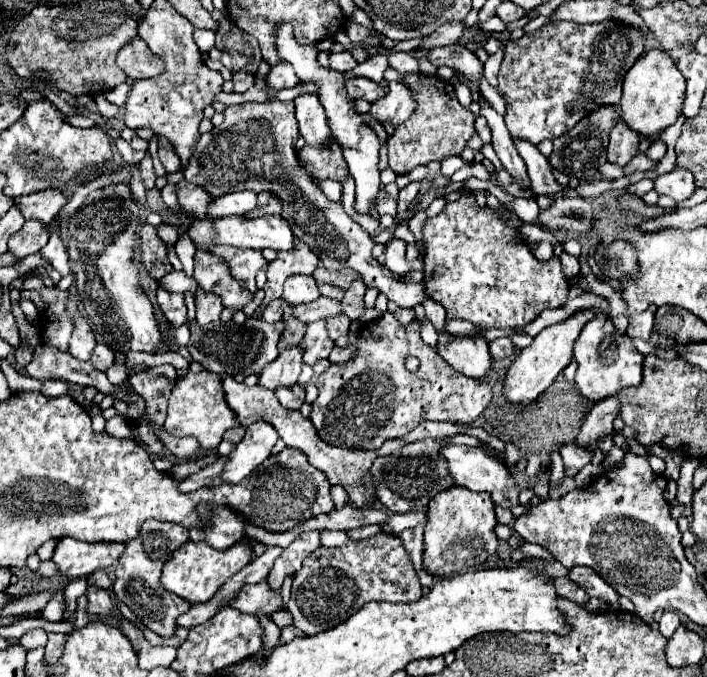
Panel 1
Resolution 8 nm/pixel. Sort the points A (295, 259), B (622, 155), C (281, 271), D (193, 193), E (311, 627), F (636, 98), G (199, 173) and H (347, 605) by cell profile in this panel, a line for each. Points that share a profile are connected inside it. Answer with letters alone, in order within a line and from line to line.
A C
B
D
E H
F
G

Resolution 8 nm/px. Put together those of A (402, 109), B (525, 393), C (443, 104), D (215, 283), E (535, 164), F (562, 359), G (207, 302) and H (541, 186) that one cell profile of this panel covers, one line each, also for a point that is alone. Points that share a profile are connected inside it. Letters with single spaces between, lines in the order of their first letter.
A
B F
C
D
E H
G

